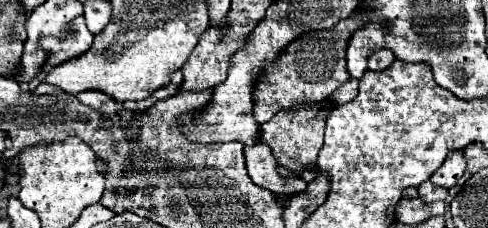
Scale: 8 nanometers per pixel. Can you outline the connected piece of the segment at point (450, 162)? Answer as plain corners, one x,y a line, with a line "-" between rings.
451,152
445,160
445,164
431,176
433,184
439,184
443,188
453,188
457,184
457,180
463,176
465,172
465,156
463,152

